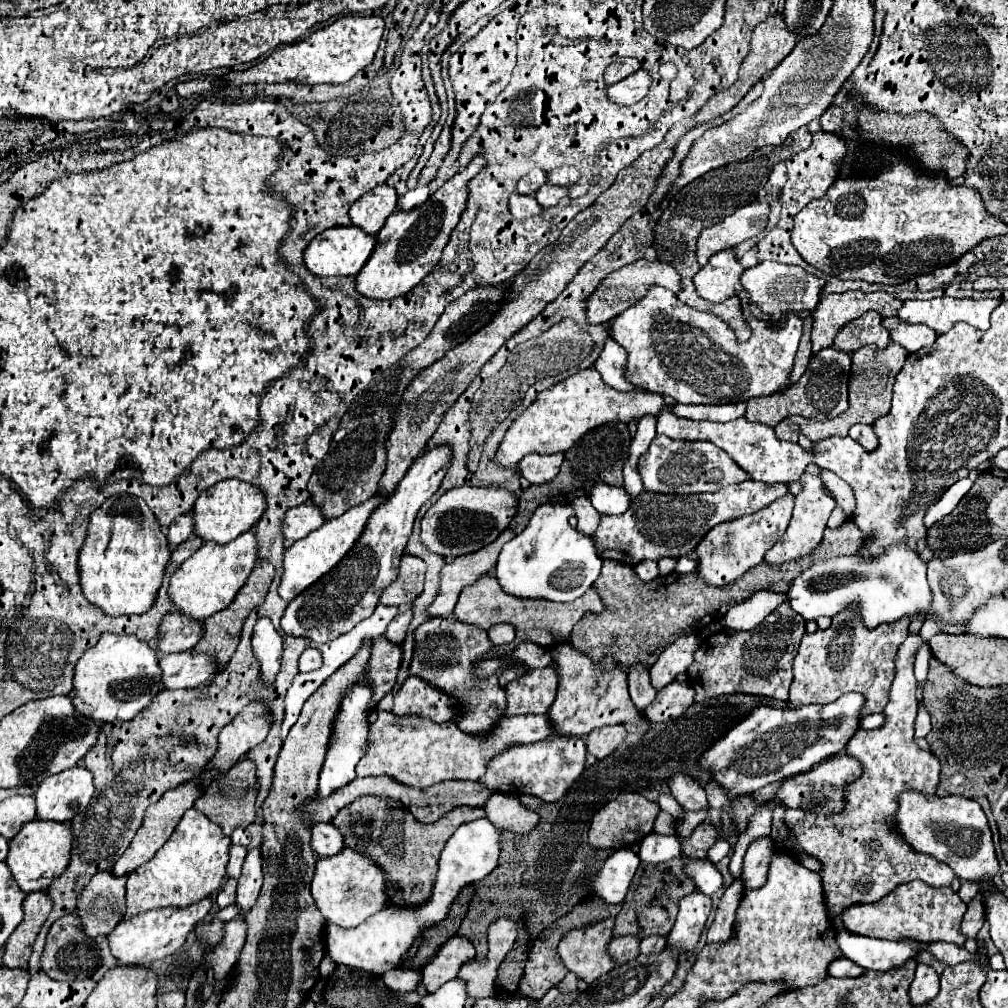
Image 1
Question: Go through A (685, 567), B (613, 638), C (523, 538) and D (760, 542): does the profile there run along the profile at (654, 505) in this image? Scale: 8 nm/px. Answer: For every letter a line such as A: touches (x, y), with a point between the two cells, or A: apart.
A: touches (683, 555)
B: touches (619, 562)
C: touches (596, 549)
D: touches (736, 518)

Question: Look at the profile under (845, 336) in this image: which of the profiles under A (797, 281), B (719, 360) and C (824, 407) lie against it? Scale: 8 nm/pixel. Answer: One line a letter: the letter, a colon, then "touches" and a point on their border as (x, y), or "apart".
A: apart
B: apart
C: touches (841, 350)

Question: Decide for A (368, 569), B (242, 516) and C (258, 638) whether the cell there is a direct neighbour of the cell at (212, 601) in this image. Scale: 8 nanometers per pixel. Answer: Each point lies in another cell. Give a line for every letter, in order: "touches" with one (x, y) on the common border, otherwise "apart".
A: apart
B: touches (229, 540)
C: apart

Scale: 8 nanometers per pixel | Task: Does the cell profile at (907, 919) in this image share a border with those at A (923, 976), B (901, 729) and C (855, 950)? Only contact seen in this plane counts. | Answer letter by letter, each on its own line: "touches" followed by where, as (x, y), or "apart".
A: apart
B: touches (894, 888)
C: touches (871, 936)

